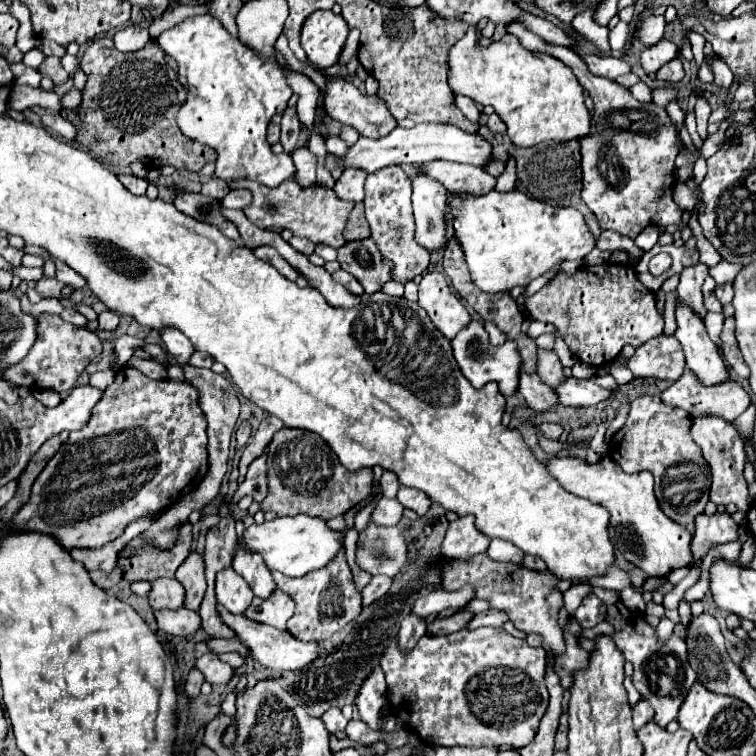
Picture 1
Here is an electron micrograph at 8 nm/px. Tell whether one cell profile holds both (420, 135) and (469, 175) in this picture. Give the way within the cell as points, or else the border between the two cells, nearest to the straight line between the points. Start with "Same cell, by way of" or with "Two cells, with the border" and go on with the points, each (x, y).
Two cells, with the border (412, 165), (414, 163), (423, 163), (431, 160), (443, 159), (446, 161), (453, 161), (463, 163), (466, 165), (473, 165), (485, 169)

